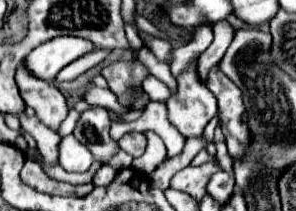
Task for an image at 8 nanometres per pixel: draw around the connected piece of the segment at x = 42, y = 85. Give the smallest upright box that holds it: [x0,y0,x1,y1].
[16,62,68,130]

